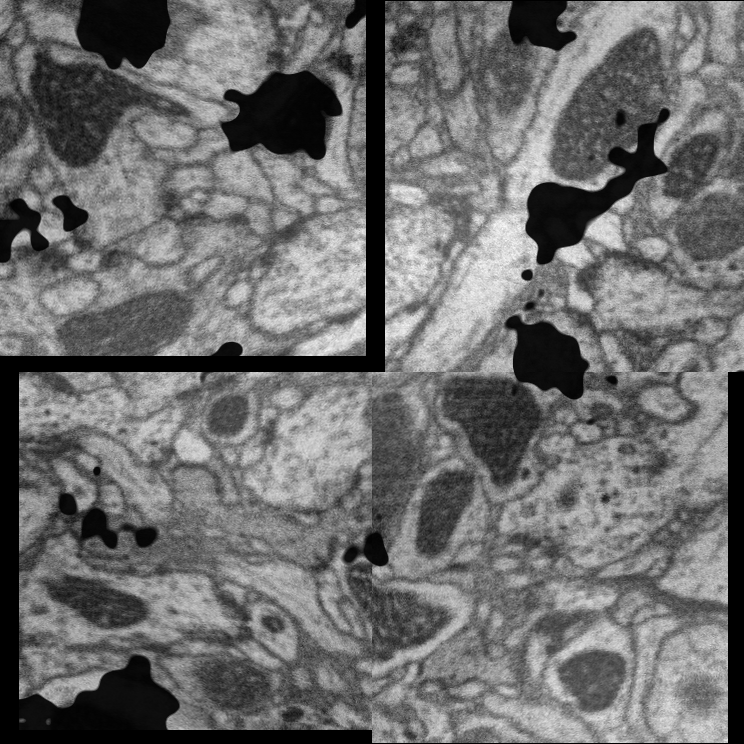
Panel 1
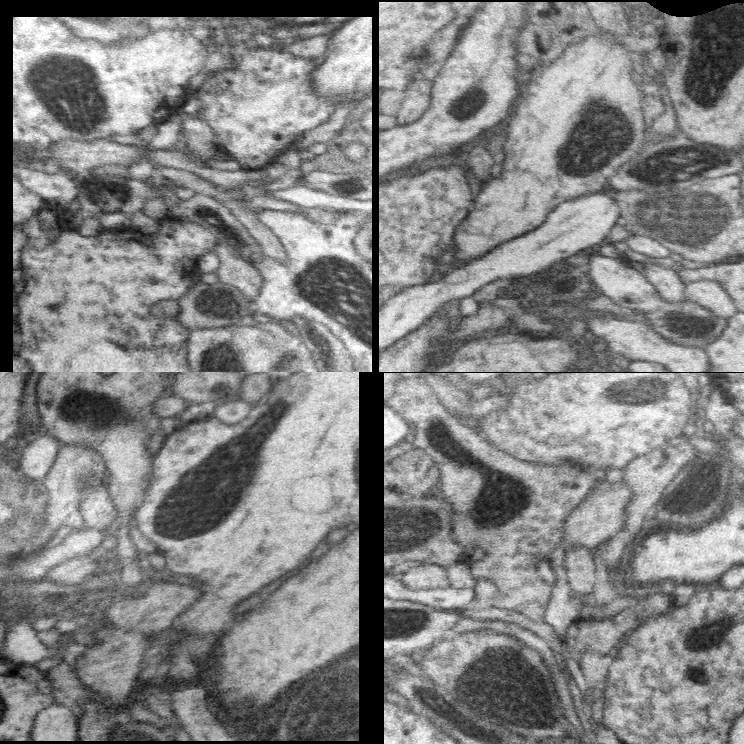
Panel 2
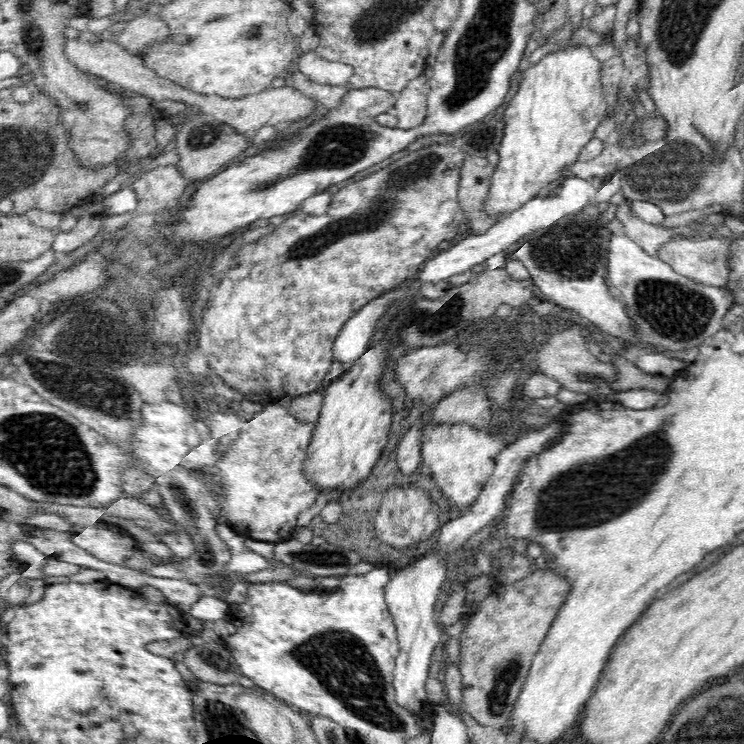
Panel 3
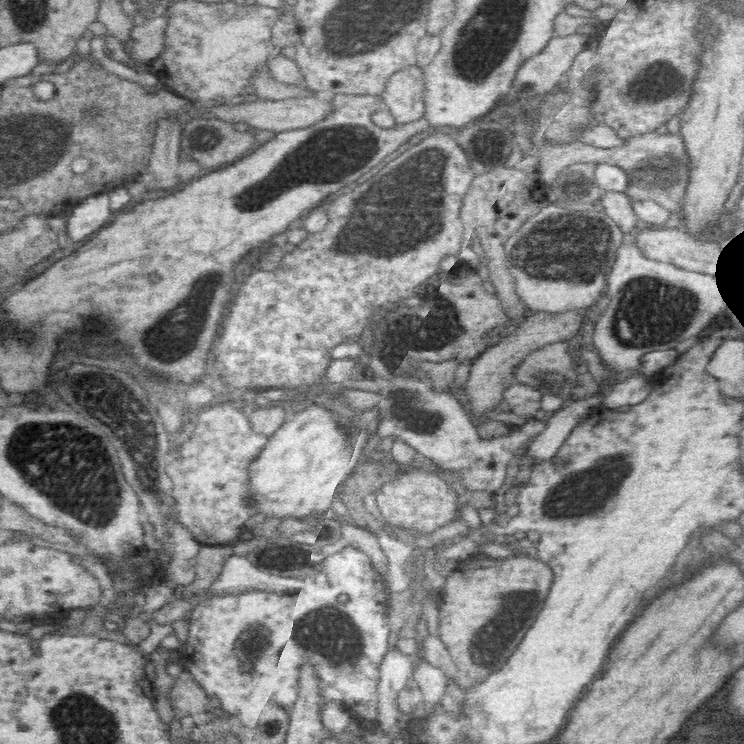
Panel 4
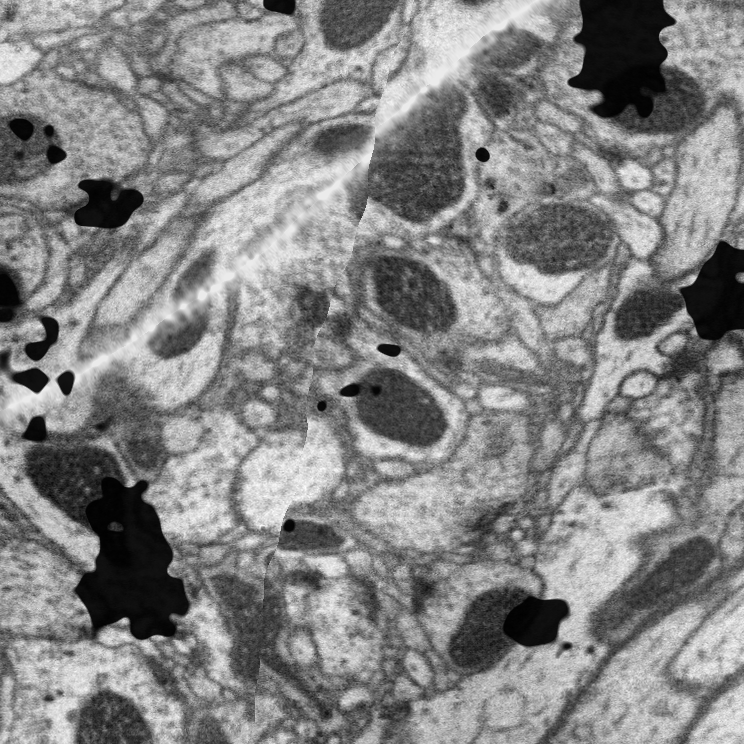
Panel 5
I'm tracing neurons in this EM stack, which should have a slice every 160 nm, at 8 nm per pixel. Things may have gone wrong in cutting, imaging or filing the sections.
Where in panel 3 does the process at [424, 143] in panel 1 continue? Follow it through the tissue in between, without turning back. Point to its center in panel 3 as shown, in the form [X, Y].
[410, 107]

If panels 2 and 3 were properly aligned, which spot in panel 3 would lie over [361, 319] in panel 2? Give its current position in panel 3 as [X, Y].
[362, 700]

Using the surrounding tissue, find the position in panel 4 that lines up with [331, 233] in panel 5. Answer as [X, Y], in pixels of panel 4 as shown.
[328, 260]

